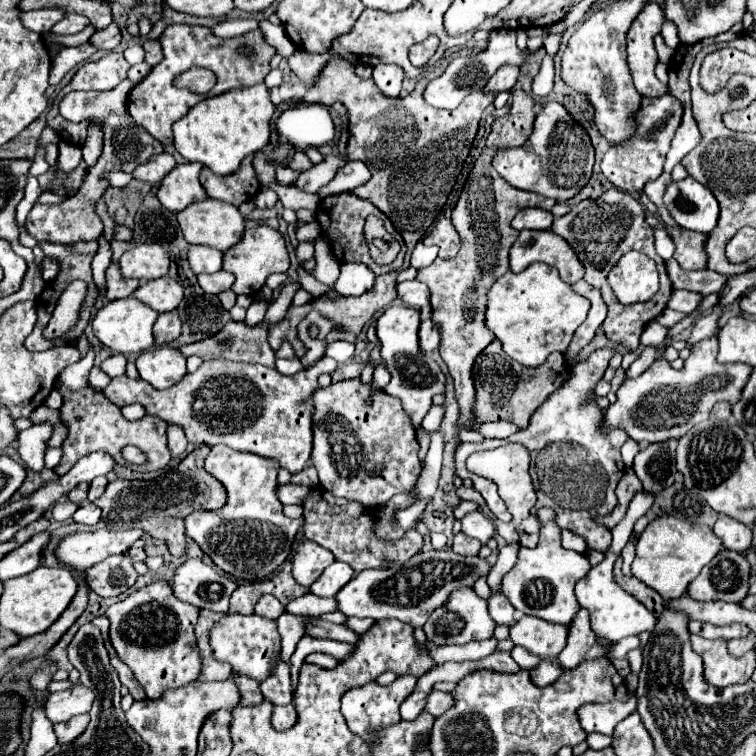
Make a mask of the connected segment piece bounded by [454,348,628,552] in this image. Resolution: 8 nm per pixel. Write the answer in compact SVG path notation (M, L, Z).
M600 348L594 350L586 360L580 364L572 366L570 380L556 390L532 416L530 426L524 430L518 430L510 438L504 440L484 440L482 444L458 444L454 452L454 462L456 462L456 476L460 478L470 478L474 482L474 488L484 496L488 508L492 514L502 520L510 522L512 514L506 510L504 500L500 500L496 484L480 478L472 472L466 470L466 458L472 454L472 450L488 450L488 448L498 448L504 446L506 442L518 442L530 452L530 476L538 494L538 502L530 516L522 520L518 526L520 534L520 544L534 548L538 542L538 520L536 520L536 510L542 506L550 506L556 510L556 522L560 528L566 528L578 536L582 536L588 544L588 548L604 552L610 544L610 530L604 526L598 526L594 522L594 516L598 514L608 514L616 506L616 494L614 488L618 480L624 474L624 464L620 458L620 446L628 440L624 430L612 430L610 434L600 434L600 424L602 424L602 410L588 402L586 396L594 390L598 378L604 374L610 358L616 354L614 348Z

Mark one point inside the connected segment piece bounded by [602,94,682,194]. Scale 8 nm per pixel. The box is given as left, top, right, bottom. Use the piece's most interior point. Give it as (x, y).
(628, 166)

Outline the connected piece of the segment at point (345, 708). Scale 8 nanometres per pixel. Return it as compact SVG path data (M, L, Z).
M404 674L404 676L398 676L390 686L378 686L376 682L370 682L366 686L348 690L342 696L342 714L344 714L348 727L352 732L369 743L374 730L380 727L386 728L388 724L396 724L400 720L398 708L412 694L412 690L416 686L416 680L418 678L414 678L410 674Z

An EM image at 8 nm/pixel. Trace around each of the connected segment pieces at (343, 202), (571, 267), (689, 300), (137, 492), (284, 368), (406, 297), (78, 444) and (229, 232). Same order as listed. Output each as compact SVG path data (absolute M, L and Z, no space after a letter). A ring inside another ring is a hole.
M352 192L338 194L338 196L328 196L328 198L320 200L320 208L316 208L316 218L318 218L318 222L320 222L322 230L324 230L324 236L332 242L334 254L336 254L342 262L344 262L344 260L348 260L348 262L364 262L368 268L372 268L372 272L374 272L376 276L400 269L401 266L394 268L392 263L390 265L378 266L378 264L370 258L370 254L368 254L368 244L366 244L366 238L364 238L364 232L362 232L364 220L366 220L366 216L369 214L376 214L376 216L378 216L378 214L382 213L380 210L374 208L374 204L370 204L368 200L362 200L362 198L354 196ZM330 230L336 230L336 234L332 234Z
M524 230L514 242L510 250L512 272L522 272L534 262L544 262L558 268L560 278L568 284L574 284L584 278L584 266L580 264L578 256L572 252L564 238L556 236L550 230Z
M674 290L666 306L672 308L672 310L680 310L680 312L688 312L690 314L690 312L696 310L696 306L698 306L700 300L702 300L702 296L696 294L696 292L690 292L690 290Z
M200 446L192 450L176 468L170 468L162 476L154 480L114 480L108 482L104 494L96 500L102 510L102 520L86 528L82 524L62 524L50 534L50 542L42 552L42 566L60 566L54 548L62 536L76 530L122 530L122 528L140 528L156 540L164 540L168 552L172 556L186 556L186 534L184 534L184 518L196 510L218 510L226 504L226 488L204 470L204 458L208 456L210 446Z
M292 358L292 360L276 360L276 368L282 374L296 374L296 372L304 370L304 366L302 366L302 362L298 358Z
M408 280L408 282L398 284L398 298L406 306L420 310L422 306L426 306L430 302L430 292L428 292L426 284L422 284L418 280Z
M56 382L56 390L64 398L62 408L60 408L60 420L68 428L68 436L62 442L64 456L62 456L60 464L54 468L54 472L58 476L64 476L76 464L76 460L80 460L82 456L86 456L90 452L96 452L96 450L104 450L104 452L112 454L114 460L124 466L124 464L128 464L122 458L122 448L124 446L136 446L146 454L148 460L146 460L146 464L140 466L140 470L160 470L170 462L172 456L170 456L170 450L168 450L168 444L166 444L166 426L168 424L164 420L146 414L144 418L130 422L122 416L120 408L116 404L110 404L104 398L102 390L96 390L90 384L82 390L72 392L72 390L64 390L60 386L60 382ZM78 416L80 416L80 420L78 420Z
M220 200L194 202L178 212L178 224L188 244L202 244L226 252L244 236L244 216L236 206Z

